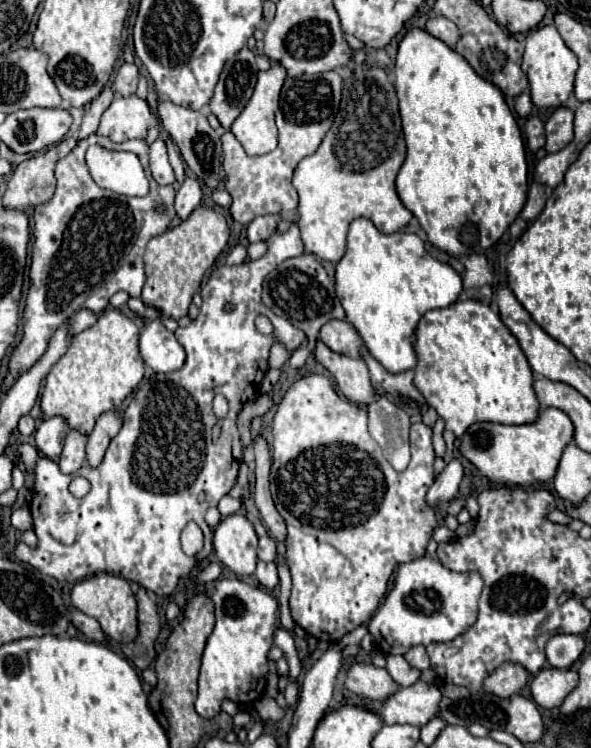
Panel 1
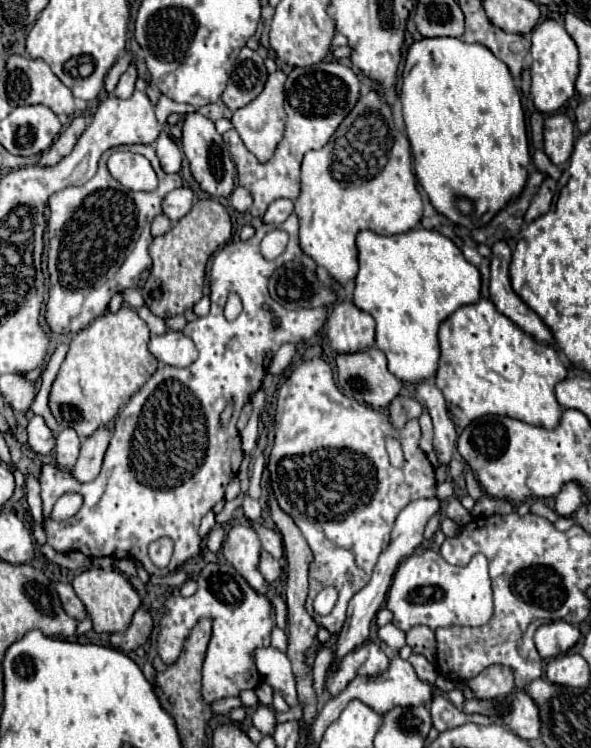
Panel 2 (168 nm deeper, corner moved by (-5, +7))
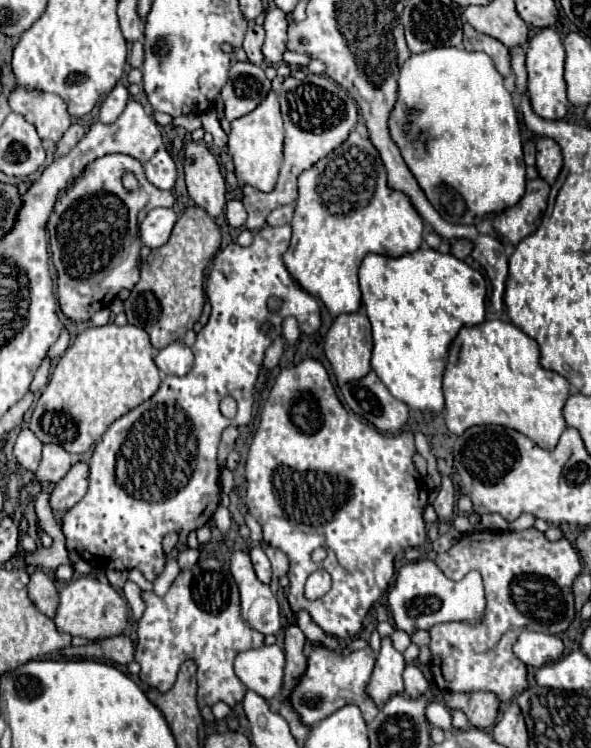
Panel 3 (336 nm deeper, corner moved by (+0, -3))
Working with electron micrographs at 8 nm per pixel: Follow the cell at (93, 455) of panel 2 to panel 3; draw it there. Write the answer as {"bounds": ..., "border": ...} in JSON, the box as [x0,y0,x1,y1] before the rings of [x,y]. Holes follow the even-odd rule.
{"bounds":[51,461,89,511],"border":[[[77,461],[65,479],[61,479],[51,491],[51,507],[59,511],[67,511],[79,499],[83,499],[89,487],[89,465],[85,461]]]}

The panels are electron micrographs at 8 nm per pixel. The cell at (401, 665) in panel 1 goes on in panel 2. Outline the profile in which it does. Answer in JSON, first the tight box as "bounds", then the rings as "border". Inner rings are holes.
{"bounds":[408,655,438,685],"border":[[[410,655],[408,661],[412,663],[416,675],[418,675],[422,681],[428,681],[428,683],[434,685],[434,681],[436,681],[436,677],[438,677],[438,671],[436,671],[436,667],[434,667],[432,663],[428,663],[428,659],[426,659],[424,655]]]}

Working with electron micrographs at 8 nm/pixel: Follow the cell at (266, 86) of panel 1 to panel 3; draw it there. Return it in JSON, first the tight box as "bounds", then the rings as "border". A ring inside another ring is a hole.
{"bounds":[227,91,283,191],"border":[[[269,91],[263,103],[259,103],[251,113],[231,121],[227,149],[233,157],[235,175],[239,183],[253,185],[259,191],[271,191],[275,187],[281,157],[283,157],[283,119],[281,119],[279,101],[277,101],[275,91]]]}

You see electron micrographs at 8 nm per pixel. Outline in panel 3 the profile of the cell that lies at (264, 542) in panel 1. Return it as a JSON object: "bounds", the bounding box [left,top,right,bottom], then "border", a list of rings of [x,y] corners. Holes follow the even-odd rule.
{"bounds":[261,543,289,579],"border":[[[263,543],[261,549],[265,551],[265,555],[267,555],[269,561],[271,561],[271,567],[273,567],[273,579],[279,579],[281,575],[285,575],[287,569],[289,569],[289,561],[287,561],[285,553],[281,553],[279,549],[275,549],[275,547],[267,545],[267,543]]]}

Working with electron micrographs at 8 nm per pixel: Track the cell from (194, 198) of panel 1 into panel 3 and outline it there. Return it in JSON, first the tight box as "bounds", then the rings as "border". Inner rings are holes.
{"bounds":[139,207,177,249],"border":[[[159,207],[159,209],[149,211],[147,217],[143,219],[141,231],[139,231],[143,245],[147,245],[151,249],[165,245],[175,221],[177,221],[177,213],[171,207]]]}

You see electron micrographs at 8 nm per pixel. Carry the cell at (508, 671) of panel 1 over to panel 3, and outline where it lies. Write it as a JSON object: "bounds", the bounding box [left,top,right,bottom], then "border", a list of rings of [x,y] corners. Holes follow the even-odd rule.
{"bounds":[443,691,499,727],"border":[[[447,691],[443,695],[443,701],[449,709],[461,709],[469,717],[469,721],[479,727],[491,727],[497,719],[499,711],[499,699],[491,691],[475,691],[475,693],[453,693]]]}

